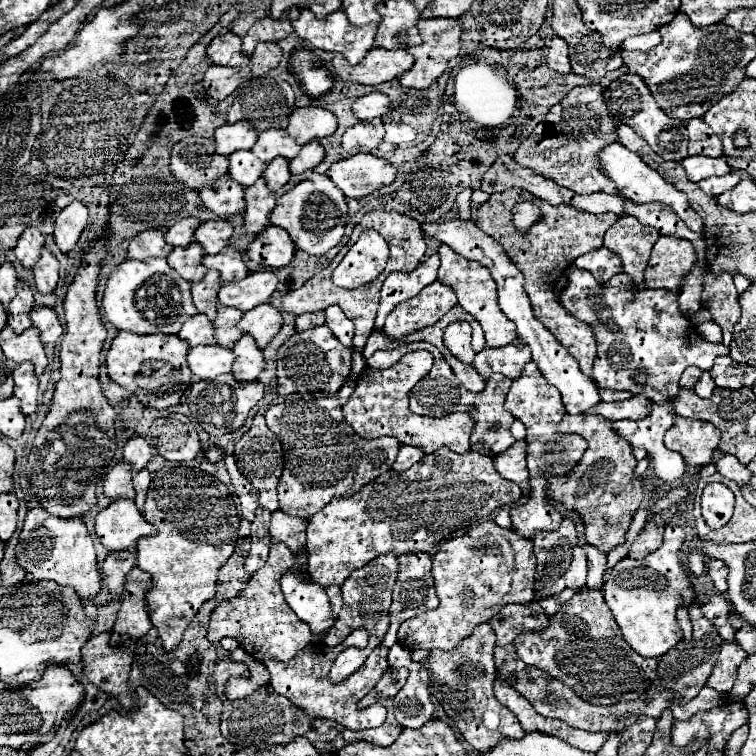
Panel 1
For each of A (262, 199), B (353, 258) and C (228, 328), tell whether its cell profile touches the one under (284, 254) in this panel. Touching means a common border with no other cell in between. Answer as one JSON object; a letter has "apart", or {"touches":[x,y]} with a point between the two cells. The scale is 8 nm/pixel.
{"A":{"touches":[263,229]},"B":"apart","C":"apart"}

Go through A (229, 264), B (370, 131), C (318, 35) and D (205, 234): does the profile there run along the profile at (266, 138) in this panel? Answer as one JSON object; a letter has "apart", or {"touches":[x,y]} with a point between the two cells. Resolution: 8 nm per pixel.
{"A":"apart","B":"apart","C":"apart","D":"apart"}

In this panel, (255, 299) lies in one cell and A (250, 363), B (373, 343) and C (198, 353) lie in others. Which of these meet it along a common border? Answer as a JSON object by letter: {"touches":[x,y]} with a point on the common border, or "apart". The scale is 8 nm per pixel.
{"A":"apart","B":"apart","C":"apart"}

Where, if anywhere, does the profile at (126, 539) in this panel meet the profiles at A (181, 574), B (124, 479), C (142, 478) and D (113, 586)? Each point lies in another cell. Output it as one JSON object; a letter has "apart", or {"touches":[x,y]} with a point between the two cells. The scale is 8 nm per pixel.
{"A":{"touches":[147,535]},"B":{"touches":[123,497]},"C":{"touches":[136,506]},"D":{"touches":[121,549]}}

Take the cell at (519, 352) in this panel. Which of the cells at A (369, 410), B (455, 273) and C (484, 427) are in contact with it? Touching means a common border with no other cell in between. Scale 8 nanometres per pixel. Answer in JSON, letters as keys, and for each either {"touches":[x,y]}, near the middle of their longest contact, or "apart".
{"A":"apart","B":{"touches":[501,346]},"C":{"touches":[501,374]}}

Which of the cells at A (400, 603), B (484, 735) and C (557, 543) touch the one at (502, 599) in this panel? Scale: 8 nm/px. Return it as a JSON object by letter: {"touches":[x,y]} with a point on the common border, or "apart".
{"A":{"touches":[429,609]},"B":{"touches":[461,639]},"C":{"touches":[534,568]}}

